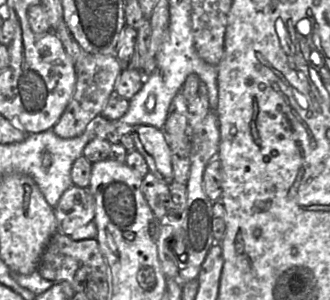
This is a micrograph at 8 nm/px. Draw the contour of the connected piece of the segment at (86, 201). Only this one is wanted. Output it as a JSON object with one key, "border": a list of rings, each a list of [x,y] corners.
{"border":[[[72,185],[61,196],[54,208],[57,233],[71,236],[72,233],[95,217],[95,199],[89,188]]]}

